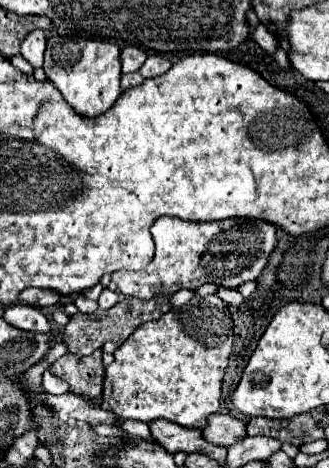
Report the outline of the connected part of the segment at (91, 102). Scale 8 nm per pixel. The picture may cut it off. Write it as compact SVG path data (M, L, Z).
M77 35L49 37L43 71L47 79L61 91L63 99L83 117L105 113L121 93L121 59L119 47L113 43L83 39Z

